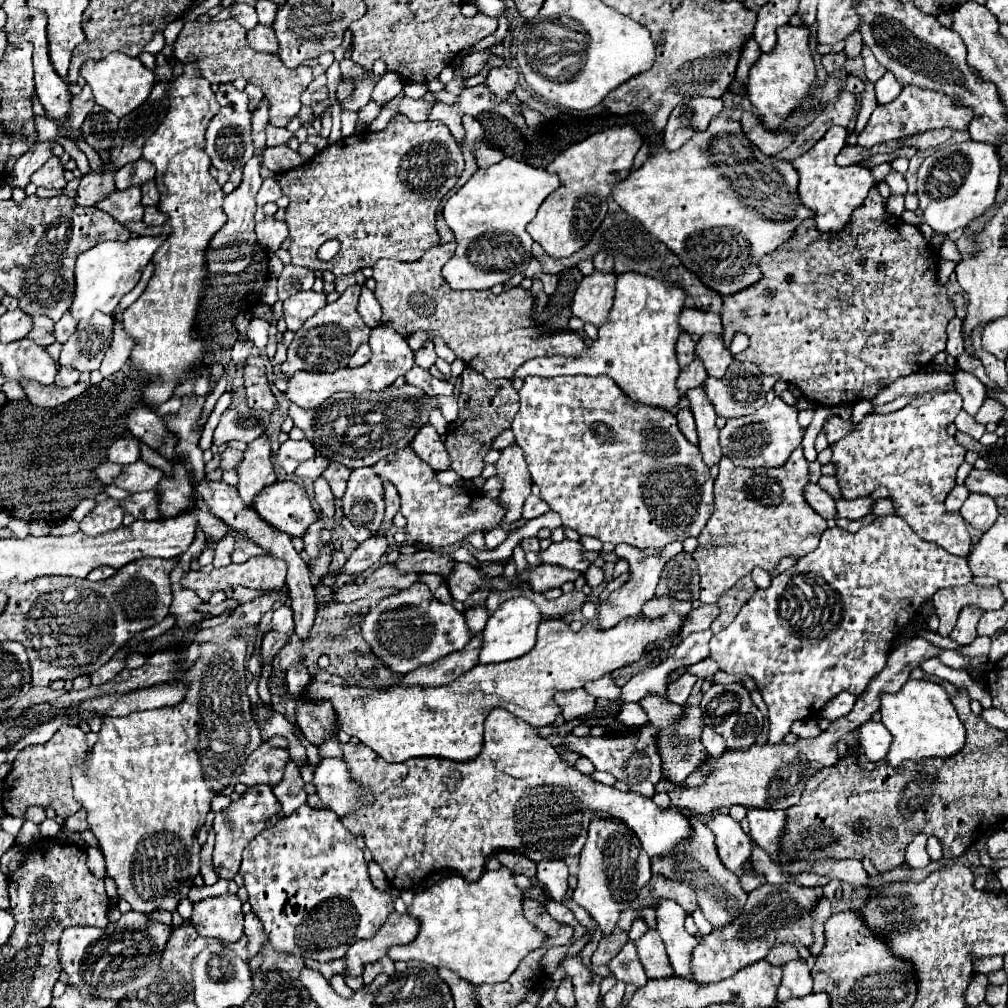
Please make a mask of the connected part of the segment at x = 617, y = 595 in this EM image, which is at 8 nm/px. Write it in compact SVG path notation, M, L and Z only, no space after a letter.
M677 542L677 544L667 544L667 546L659 552L659 556L643 556L643 554L641 554L637 548L633 548L633 546L621 546L621 544L617 544L617 546L615 546L615 554L619 554L621 558L625 558L625 560L629 562L631 580L629 580L625 586L621 586L619 590L615 590L607 600L603 600L603 602L599 604L599 610L597 610L599 626L607 630L607 628L617 626L617 624L619 624L621 620L625 620L625 618L637 618L637 616L641 618L641 616L643 616L641 606L643 606L647 600L653 598L655 586L657 586L657 582L659 582L659 574L661 574L661 570L663 570L663 566L669 562L669 558L677 556L681 550L683 550L683 546L681 546L681 542Z

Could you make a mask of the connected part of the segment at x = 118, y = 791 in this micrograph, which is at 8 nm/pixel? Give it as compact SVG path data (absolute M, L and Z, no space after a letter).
M235 634L221 648L199 656L193 664L197 672L191 672L191 668L177 672L173 682L187 688L179 704L131 712L123 718L105 716L97 744L71 768L75 800L87 810L87 822L99 840L107 874L115 880L119 898L127 900L135 912L149 914L157 908L173 912L179 900L187 896L193 878L199 874L197 830L205 824L209 804L215 796L233 792L247 756L255 750L255 740L261 740L245 694L245 652L245 640Z

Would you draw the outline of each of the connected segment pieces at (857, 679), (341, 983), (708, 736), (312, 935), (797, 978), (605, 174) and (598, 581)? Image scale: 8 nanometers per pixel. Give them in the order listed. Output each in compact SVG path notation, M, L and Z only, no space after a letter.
M895 514L877 516L871 524L863 526L863 528L861 528L859 532L855 532L855 534L853 534L853 532L847 532L847 530L843 530L843 528L839 528L839 526L835 526L835 528L829 528L829 530L823 532L819 546L817 546L811 554L799 558L795 566L791 566L789 570L785 570L783 574L779 574L777 578L773 578L769 588L757 590L757 592L753 594L753 598L749 598L749 600L745 602L745 606L741 608L741 612L735 616L735 620L733 620L725 630L721 630L719 634L713 634L711 644L709 644L709 646L711 646L711 658L717 662L719 670L725 672L725 674L745 674L745 676L753 678L757 690L761 692L761 696L763 696L763 700L765 700L765 704L767 704L767 708L769 708L769 720L771 720L771 724L769 724L769 732L767 732L767 744L779 744L779 742L783 742L783 738L789 734L793 722L813 718L813 714L821 712L823 706L825 706L833 696L837 696L837 694L841 694L841 692L851 692L851 694L859 696L859 694L867 688L867 684L873 680L873 676L875 676L877 672L881 672L881 668L885 666L885 660L887 660L887 656L889 656L891 644L893 644L893 640L895 640L895 634L899 632L899 628L903 628L903 626L909 622L909 618L919 610L919 606L921 606L925 600L929 600L935 590L945 588L945 586L967 584L967 582L971 580L971 576L973 576L973 574L971 574L971 570L969 570L965 558L955 556L955 554L949 554L947 550L943 550L943 548L939 548L939 546L935 546L935 544L931 544L931 542L921 540L921 538L905 524L905 520L901 520L901 518L895 516Z
M339 974L339 976L333 976L331 980L329 980L329 984L333 986L333 990L339 994L339 996L343 996L343 998L349 998L349 996L353 996L353 990L345 984L345 976L343 974Z
M705 726L705 730L703 730L703 734L701 734L701 742L703 742L703 746L707 748L709 756L715 758L715 760L719 760L721 754L725 752L725 740L723 740L721 736L713 734L707 726Z
M301 806L291 816L279 820L273 828L257 834L243 850L239 874L245 880L249 904L263 922L267 942L281 952L317 962L343 958L349 944L361 938L371 938L393 910L393 900L387 892L379 892L367 872L367 862L357 840L341 824L341 820L325 810Z
M803 958L781 964L781 970L783 970L783 980L777 990L779 1000L787 1000L793 996L807 996L809 992L813 992L813 980L809 976L809 968Z
M633 124L613 126L565 148L547 166L547 172L555 172L559 176L561 186L541 204L537 216L527 224L527 232L549 256L571 256L577 252L577 248L589 242L591 234L607 214L607 198L615 182L613 172L627 174L633 168L633 158L641 144L643 138Z
M591 564L591 568L585 572L585 580L587 580L587 584L589 584L591 588L601 586L601 584L603 584L603 570L597 568L595 564Z

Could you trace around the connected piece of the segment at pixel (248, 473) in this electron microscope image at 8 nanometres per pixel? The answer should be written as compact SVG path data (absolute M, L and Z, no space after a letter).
M259 436L247 444L245 458L237 466L237 480L237 494L245 506L251 506L263 488L275 484L277 478L271 464L271 448L267 436Z

